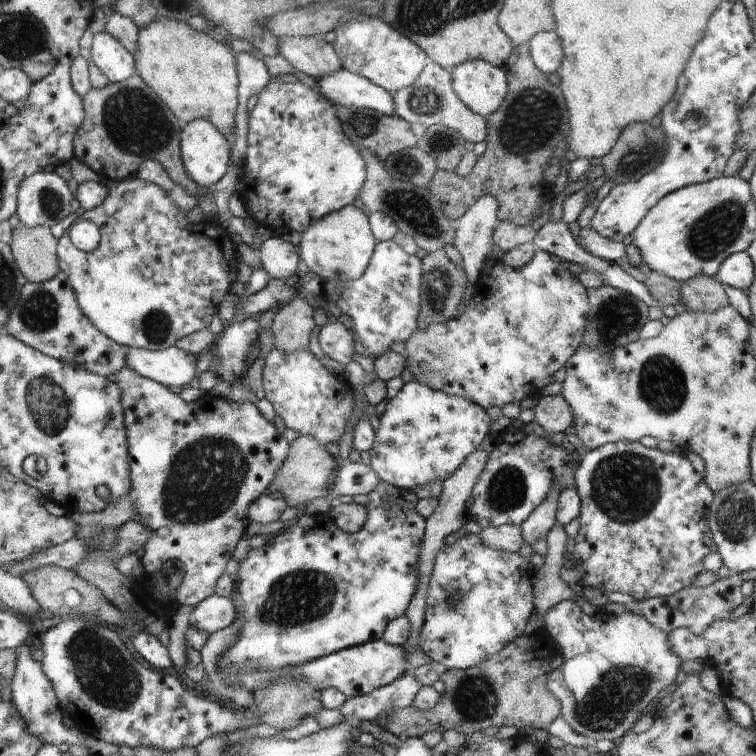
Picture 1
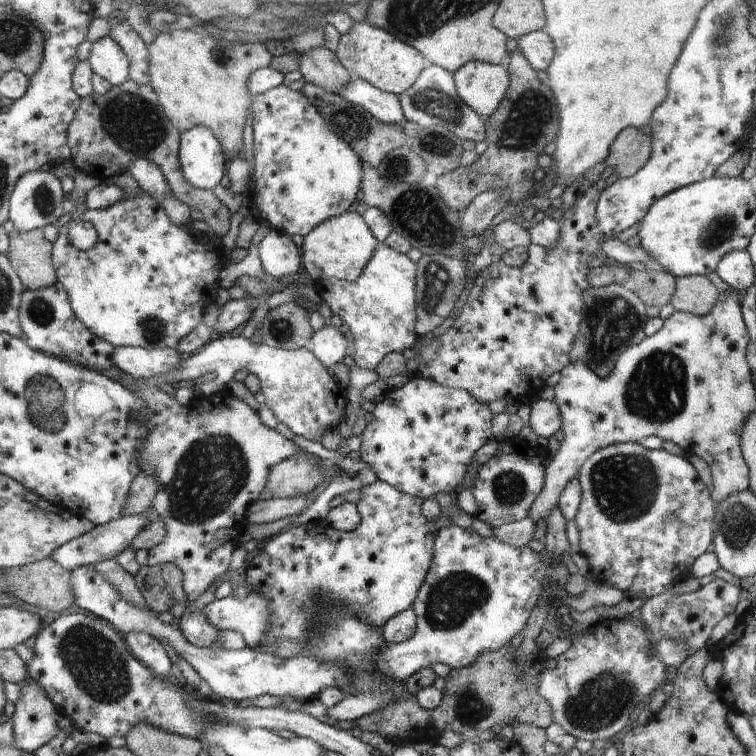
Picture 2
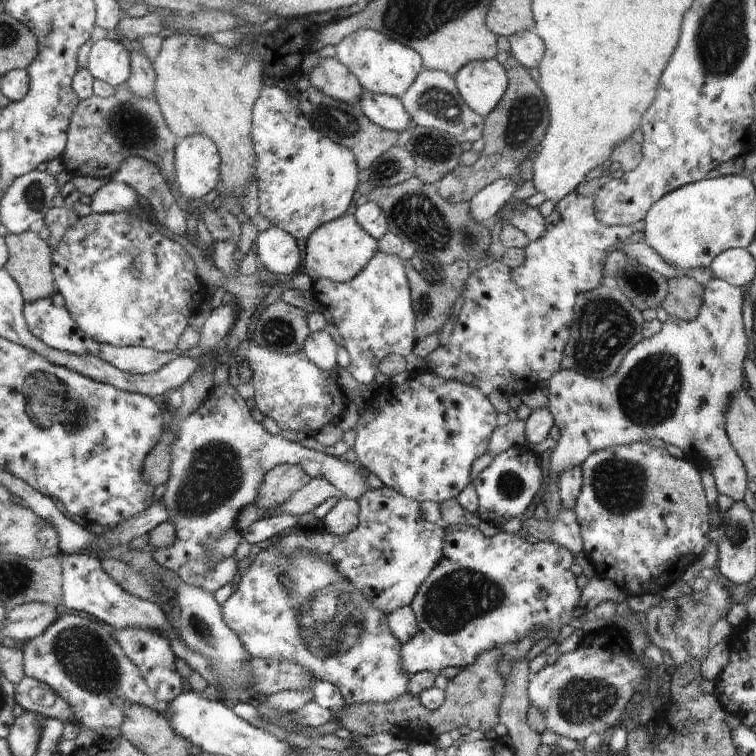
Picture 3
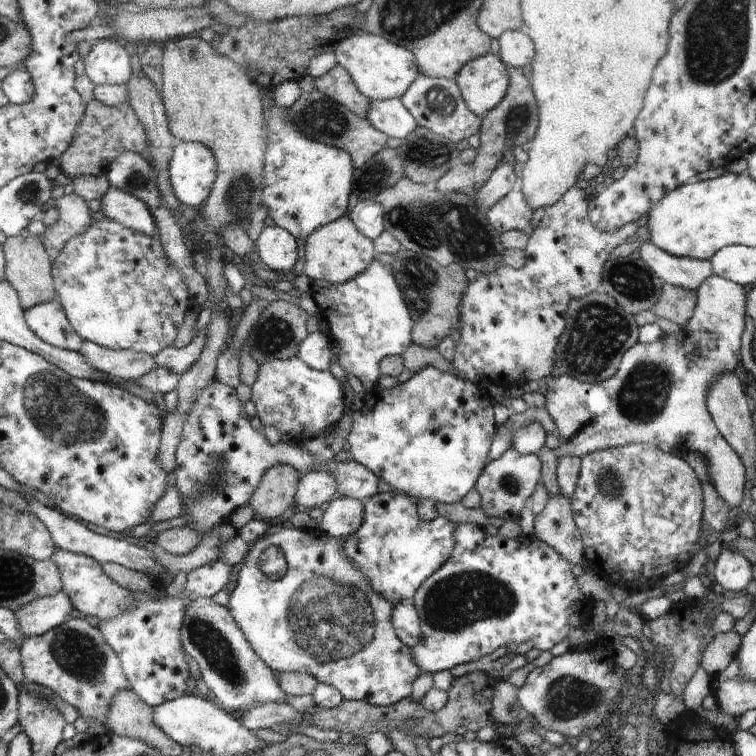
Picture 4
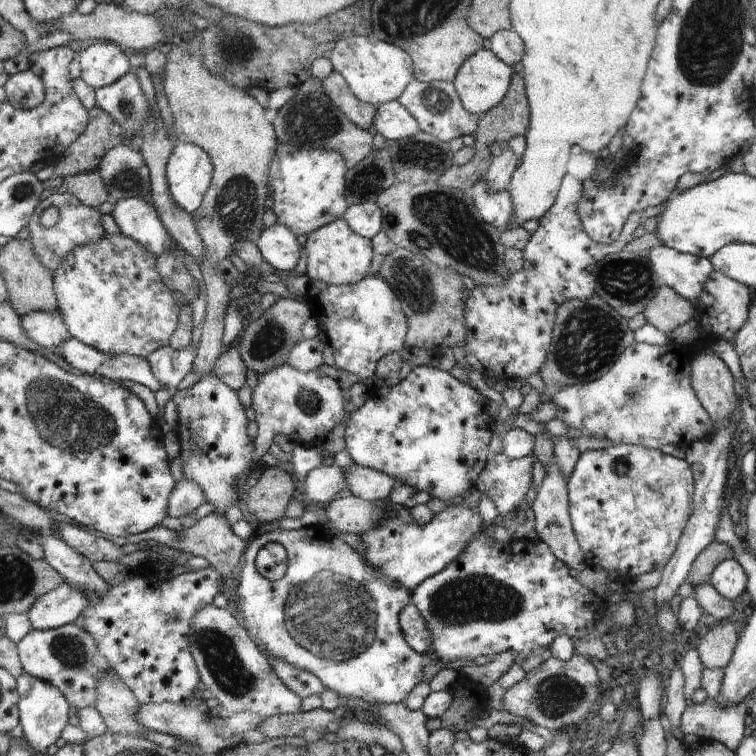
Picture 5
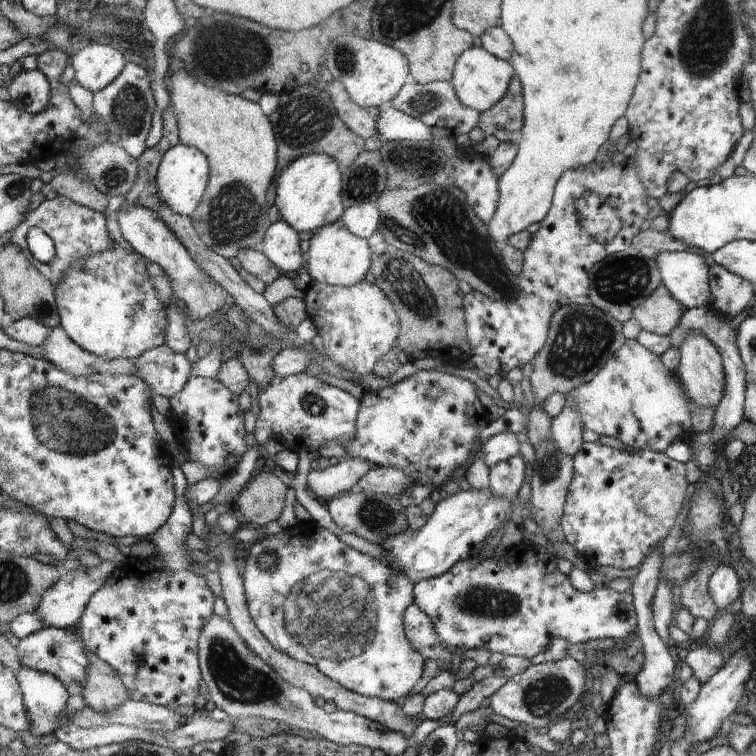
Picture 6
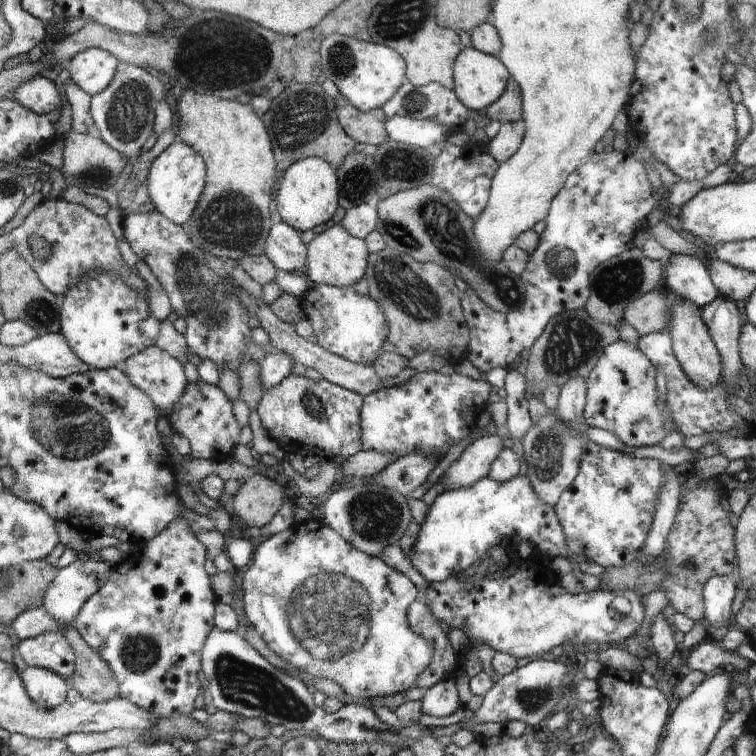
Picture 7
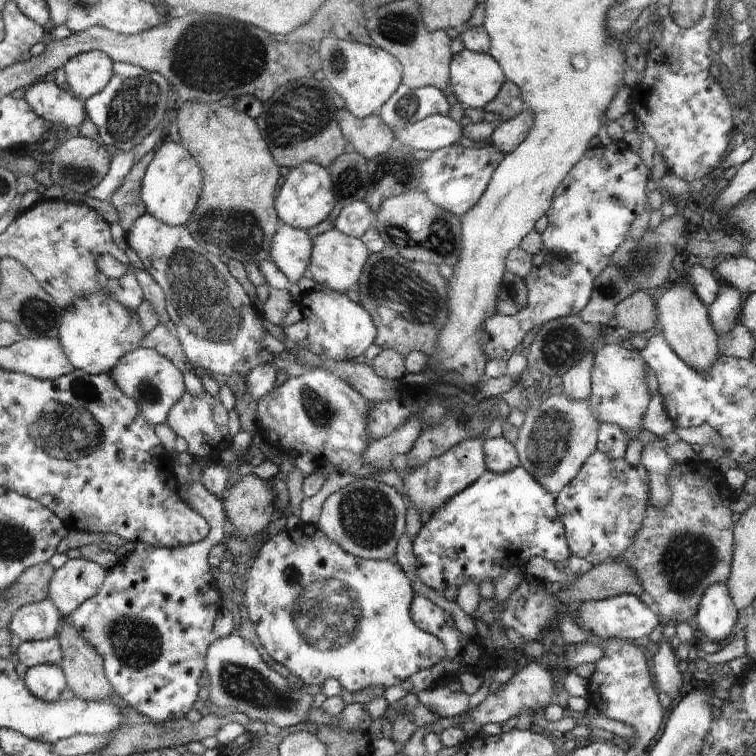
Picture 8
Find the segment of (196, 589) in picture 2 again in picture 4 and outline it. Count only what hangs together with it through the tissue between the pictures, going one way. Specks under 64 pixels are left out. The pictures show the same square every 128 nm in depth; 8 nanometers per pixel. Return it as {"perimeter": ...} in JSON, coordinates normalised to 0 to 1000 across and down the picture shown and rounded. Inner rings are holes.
{"perimeter":[[[280,501],[259,528],[242,563],[242,579],[231,601],[231,646],[246,656],[245,680],[251,681],[250,698],[272,704],[303,692],[317,669],[328,668],[328,661],[333,660],[341,640],[345,640],[347,624],[356,623],[357,616],[382,615],[399,628],[415,622],[437,624],[446,636],[448,656],[479,665],[499,655],[503,632],[479,614],[466,608],[421,608],[385,585],[357,587],[344,570],[339,571],[331,563],[323,537],[312,526],[312,516],[307,516],[306,511]]]}

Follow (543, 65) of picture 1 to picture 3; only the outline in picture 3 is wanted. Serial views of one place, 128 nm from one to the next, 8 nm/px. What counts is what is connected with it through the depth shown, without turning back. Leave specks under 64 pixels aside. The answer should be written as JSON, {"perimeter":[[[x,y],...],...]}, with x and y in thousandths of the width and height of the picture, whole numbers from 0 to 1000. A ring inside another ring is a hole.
{"perimeter":[[[705,41],[684,42],[672,49],[676,73],[696,90],[709,90],[721,74],[721,54]]]}

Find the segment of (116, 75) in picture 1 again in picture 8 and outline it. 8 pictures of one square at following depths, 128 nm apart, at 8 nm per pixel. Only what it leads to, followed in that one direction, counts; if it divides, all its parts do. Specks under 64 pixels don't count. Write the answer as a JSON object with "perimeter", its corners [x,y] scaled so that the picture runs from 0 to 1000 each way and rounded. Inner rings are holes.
{"perimeter":[[[119,67],[101,74],[86,87],[101,127],[116,132],[144,114],[152,97],[152,79],[142,69]]]}

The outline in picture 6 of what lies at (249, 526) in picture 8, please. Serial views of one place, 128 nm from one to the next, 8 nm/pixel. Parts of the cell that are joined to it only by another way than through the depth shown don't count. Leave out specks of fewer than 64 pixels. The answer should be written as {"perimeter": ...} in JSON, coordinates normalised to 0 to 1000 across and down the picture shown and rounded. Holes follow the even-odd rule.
{"perimeter":[[[351,620],[333,632],[313,656],[310,669],[323,680],[325,696],[343,698],[368,688],[378,661],[378,643],[360,623]]]}

